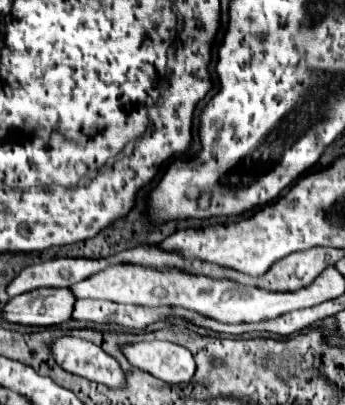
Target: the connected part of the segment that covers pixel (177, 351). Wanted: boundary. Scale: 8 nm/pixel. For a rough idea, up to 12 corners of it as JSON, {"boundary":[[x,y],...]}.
{"boundary":[[143,340],[119,350],[131,366],[167,384],[193,378],[193,354]]}

